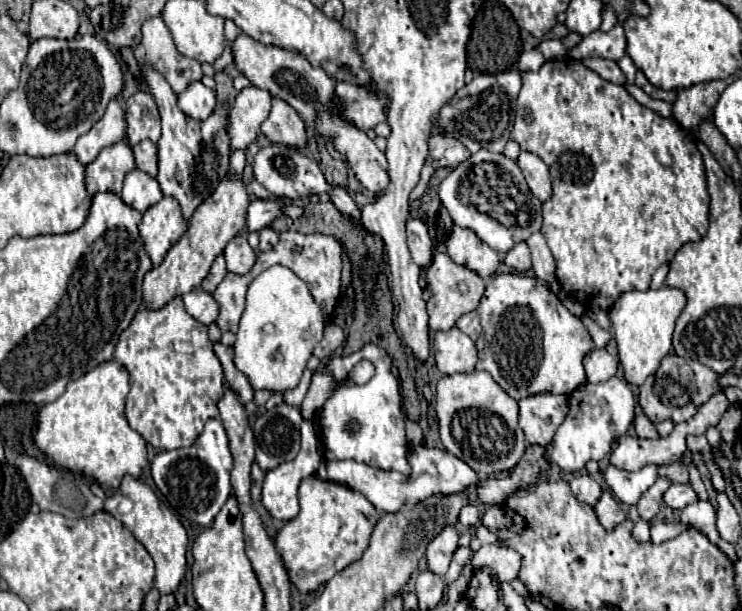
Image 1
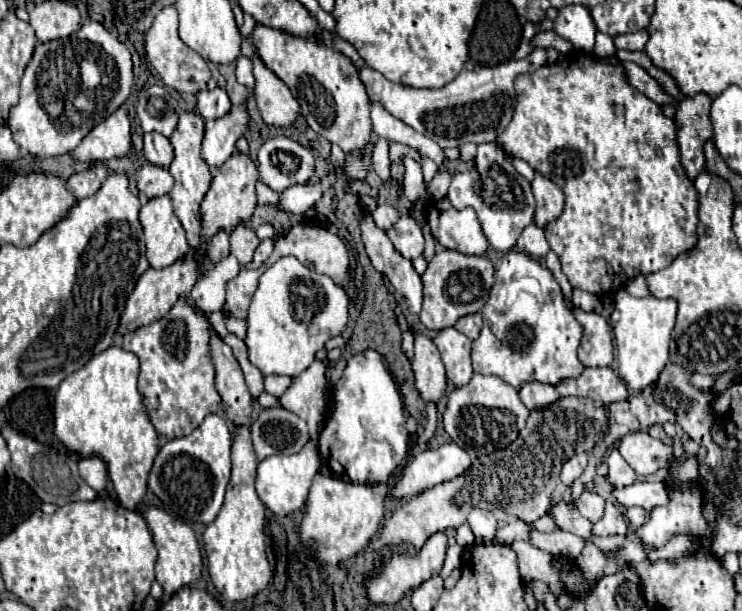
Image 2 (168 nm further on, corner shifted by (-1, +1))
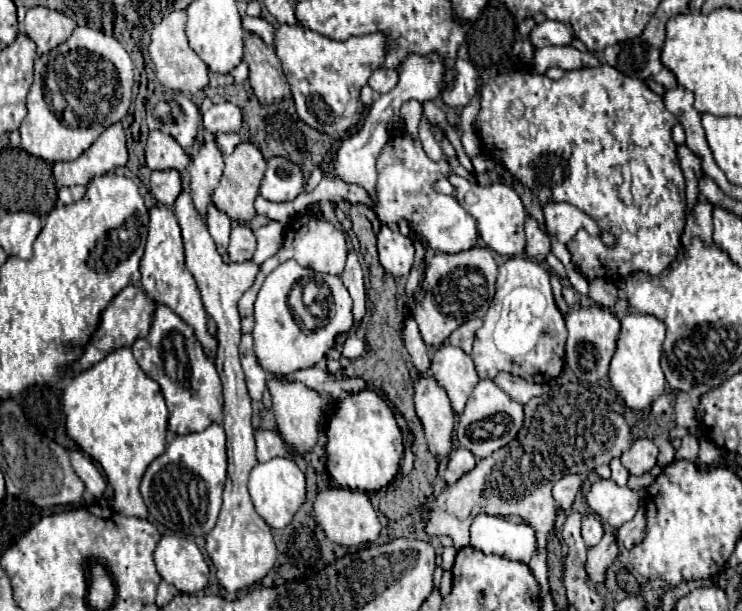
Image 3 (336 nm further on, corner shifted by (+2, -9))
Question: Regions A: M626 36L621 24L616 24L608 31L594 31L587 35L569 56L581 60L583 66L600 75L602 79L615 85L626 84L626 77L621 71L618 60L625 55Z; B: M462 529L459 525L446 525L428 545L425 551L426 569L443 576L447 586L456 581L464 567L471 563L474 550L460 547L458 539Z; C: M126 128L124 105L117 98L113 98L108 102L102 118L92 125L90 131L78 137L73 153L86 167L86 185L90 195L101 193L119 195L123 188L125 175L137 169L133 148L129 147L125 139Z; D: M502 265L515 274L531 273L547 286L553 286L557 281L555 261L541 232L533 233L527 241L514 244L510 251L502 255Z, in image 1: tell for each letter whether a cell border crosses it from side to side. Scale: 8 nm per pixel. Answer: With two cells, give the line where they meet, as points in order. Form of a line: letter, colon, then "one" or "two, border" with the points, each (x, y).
A: two, border (580, 59), (588, 56), (602, 56), (617, 62)
B: two, border (459, 546), (453, 553), (444, 575)
C: two, border (124, 139), (105, 146), (85, 166)
D: two, border (525, 241), (530, 255), (531, 272)

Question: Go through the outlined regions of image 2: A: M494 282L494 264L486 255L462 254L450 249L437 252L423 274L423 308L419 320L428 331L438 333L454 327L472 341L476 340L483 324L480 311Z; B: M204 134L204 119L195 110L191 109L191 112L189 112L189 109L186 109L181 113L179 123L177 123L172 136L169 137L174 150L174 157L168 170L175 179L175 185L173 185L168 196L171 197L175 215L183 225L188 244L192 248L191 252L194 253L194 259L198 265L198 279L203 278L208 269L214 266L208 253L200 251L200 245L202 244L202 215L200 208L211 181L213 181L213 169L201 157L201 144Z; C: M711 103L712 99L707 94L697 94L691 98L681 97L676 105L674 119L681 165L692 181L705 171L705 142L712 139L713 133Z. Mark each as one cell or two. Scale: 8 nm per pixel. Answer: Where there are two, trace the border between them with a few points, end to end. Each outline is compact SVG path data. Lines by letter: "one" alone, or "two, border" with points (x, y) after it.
A: two, border (479, 312), (476, 311), (463, 315), (454, 326)
B: one
C: one

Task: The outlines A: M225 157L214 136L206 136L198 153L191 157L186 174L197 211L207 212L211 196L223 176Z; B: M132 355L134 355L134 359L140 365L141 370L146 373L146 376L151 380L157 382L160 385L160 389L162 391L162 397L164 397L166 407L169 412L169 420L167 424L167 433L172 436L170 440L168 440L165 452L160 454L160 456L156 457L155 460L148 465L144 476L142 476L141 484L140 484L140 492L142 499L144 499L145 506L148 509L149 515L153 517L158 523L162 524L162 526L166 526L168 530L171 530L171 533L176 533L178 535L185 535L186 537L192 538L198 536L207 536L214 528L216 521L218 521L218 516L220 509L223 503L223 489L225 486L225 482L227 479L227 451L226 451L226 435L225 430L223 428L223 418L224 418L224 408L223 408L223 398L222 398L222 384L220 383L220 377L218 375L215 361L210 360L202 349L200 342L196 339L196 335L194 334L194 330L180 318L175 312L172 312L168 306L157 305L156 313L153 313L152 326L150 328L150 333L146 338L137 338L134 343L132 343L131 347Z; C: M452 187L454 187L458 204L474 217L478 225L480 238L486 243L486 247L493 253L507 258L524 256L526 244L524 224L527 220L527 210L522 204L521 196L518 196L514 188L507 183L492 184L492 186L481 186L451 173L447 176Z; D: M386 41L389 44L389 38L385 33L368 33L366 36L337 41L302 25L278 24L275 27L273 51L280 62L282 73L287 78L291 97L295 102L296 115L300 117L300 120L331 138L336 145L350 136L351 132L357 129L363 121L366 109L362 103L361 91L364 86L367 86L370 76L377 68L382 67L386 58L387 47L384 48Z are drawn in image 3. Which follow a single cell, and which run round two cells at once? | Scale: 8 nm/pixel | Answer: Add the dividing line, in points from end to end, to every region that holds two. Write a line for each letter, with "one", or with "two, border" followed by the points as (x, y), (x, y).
A: one
B: two, border (221, 424), (211, 423), (201, 431), (172, 436)
C: one
D: one

